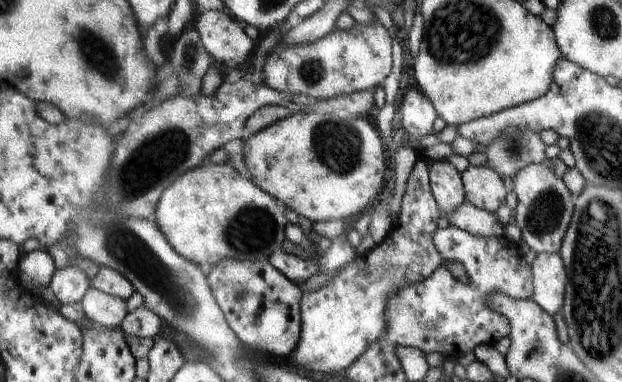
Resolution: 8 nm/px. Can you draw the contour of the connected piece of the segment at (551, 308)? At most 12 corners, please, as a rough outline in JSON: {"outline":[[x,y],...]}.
{"outline":[[560,253],[531,264],[533,300],[561,312],[567,272]]}

